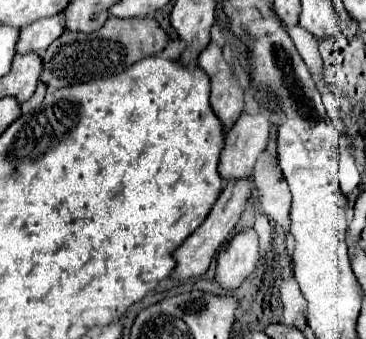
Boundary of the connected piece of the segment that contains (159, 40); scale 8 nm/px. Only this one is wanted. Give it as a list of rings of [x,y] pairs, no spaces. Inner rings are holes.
[[[109,17],[101,31],[95,33],[79,33],[65,31],[51,47],[41,55],[43,57],[43,73],[41,81],[49,85],[49,89],[61,89],[75,83],[87,83],[91,79],[101,79],[109,75],[117,75],[125,71],[125,65],[133,65],[141,57],[155,55],[163,51],[169,43],[169,35],[153,17],[133,17],[119,19]]]

